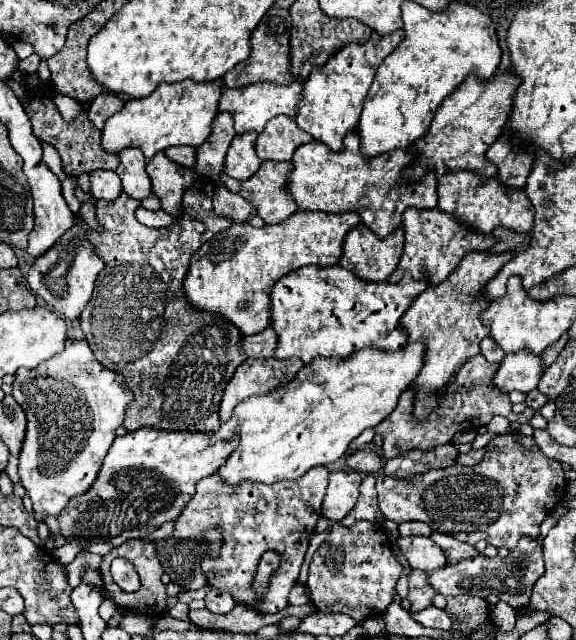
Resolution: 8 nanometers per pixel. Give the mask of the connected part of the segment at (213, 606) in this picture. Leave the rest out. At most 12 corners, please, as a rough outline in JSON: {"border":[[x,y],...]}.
{"border":[[208,591],[204,601],[212,613],[226,615],[236,607],[232,595]]}

